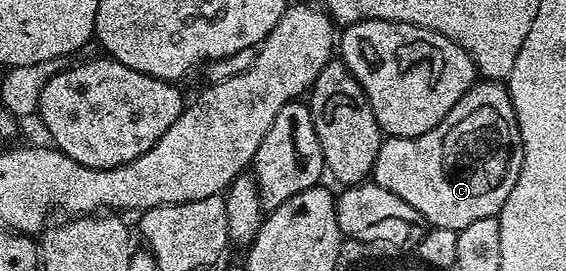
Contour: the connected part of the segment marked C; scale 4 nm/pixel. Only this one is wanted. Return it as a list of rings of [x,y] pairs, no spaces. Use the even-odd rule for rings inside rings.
[[[481,79],[431,131],[418,137],[386,136],[379,147],[371,181],[391,191],[391,195],[399,195],[405,203],[411,203],[419,211],[422,222],[432,228],[459,230],[479,219],[500,214],[507,195],[511,195],[511,187],[515,187],[515,179],[519,179],[524,158],[523,139],[508,88],[502,82]]]

